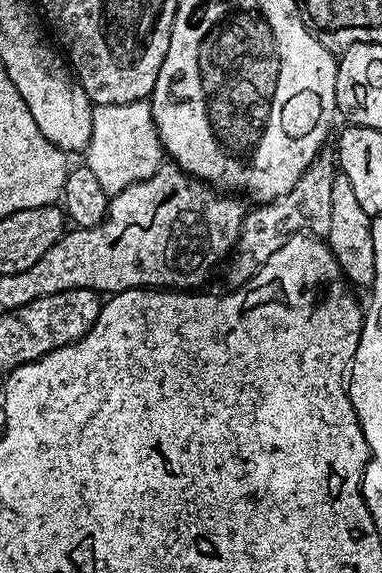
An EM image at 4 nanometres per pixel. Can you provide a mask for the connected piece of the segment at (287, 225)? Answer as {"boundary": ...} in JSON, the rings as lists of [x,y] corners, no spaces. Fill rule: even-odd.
{"boundary":[[[319,156],[311,163],[309,170],[303,172],[291,192],[279,196],[273,202],[258,205],[253,208],[257,210],[250,209],[246,213],[235,253],[228,263],[229,271],[225,274],[230,287],[245,285],[269,257],[279,252],[279,248],[283,248],[283,244],[292,234],[308,232],[318,236],[328,235],[331,228],[331,184],[335,182],[339,170],[332,157],[325,157]]]}

